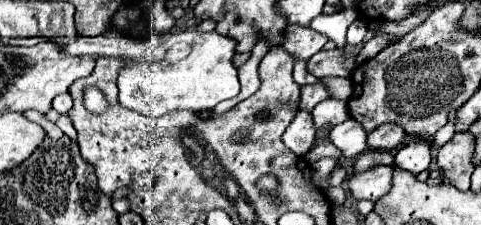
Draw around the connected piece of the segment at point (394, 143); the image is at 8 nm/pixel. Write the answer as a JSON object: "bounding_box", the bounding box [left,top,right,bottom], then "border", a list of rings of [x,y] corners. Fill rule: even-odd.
{"bounding_box":[367,123,407,151],"border":[[[385,123],[375,127],[371,133],[367,133],[367,145],[369,149],[385,149],[385,151],[393,151],[397,149],[401,143],[405,143],[407,133],[393,125],[393,123]]]}

